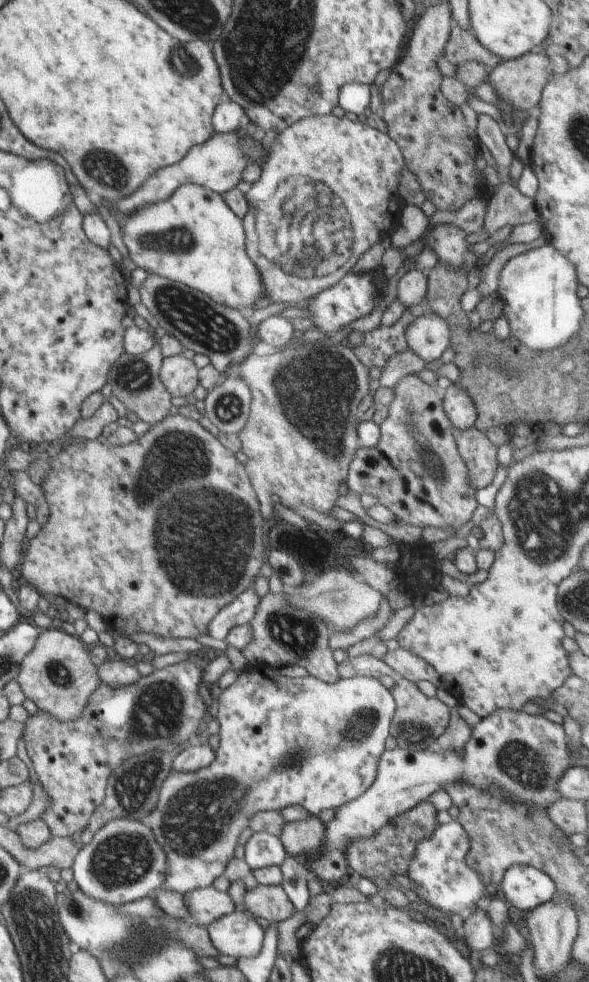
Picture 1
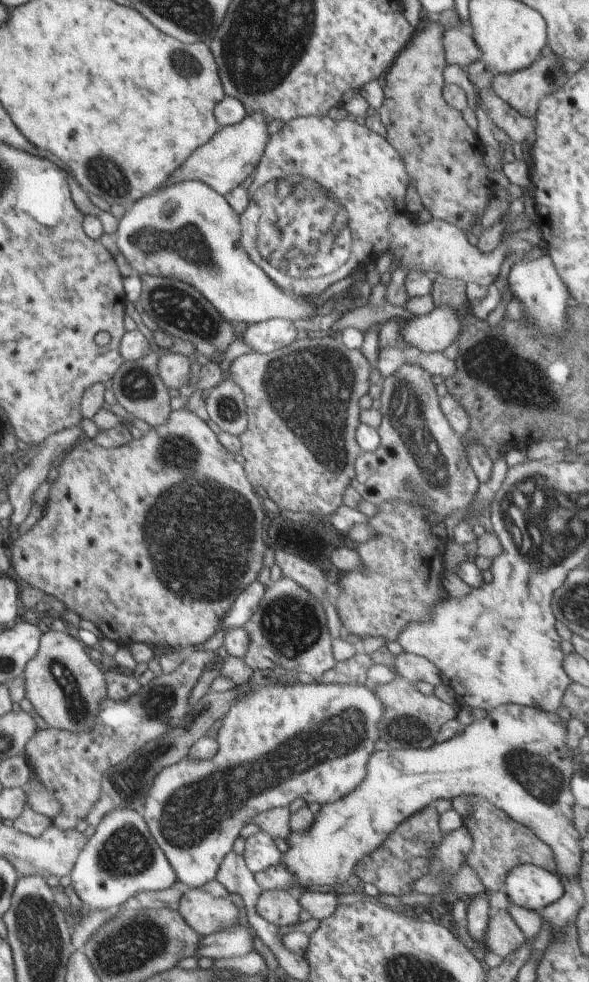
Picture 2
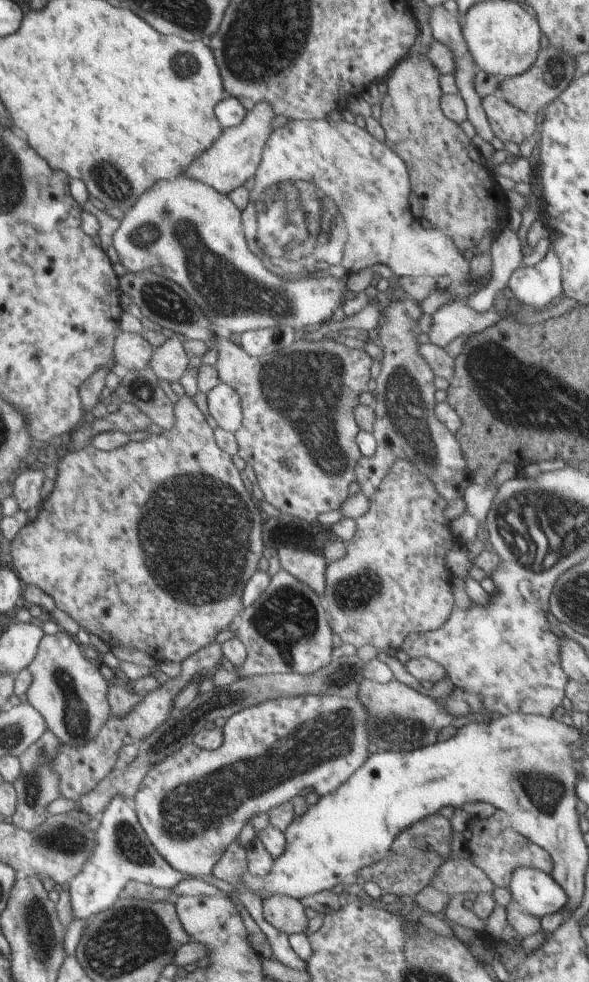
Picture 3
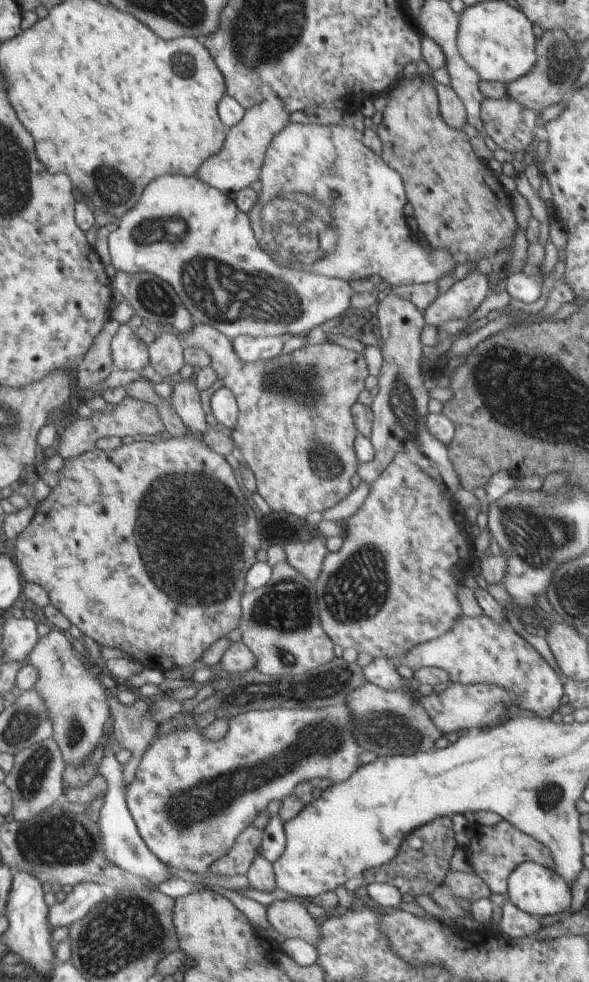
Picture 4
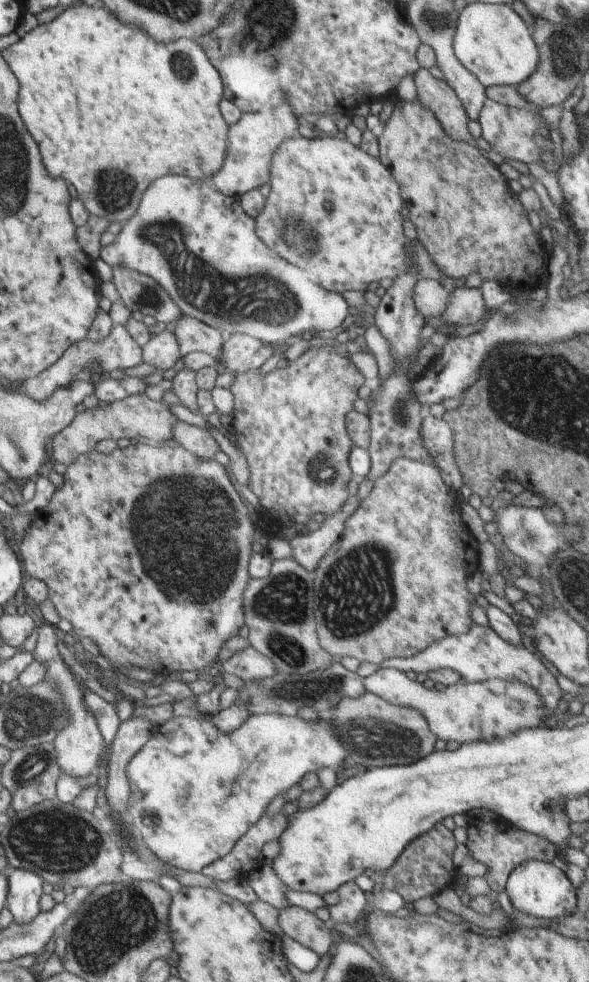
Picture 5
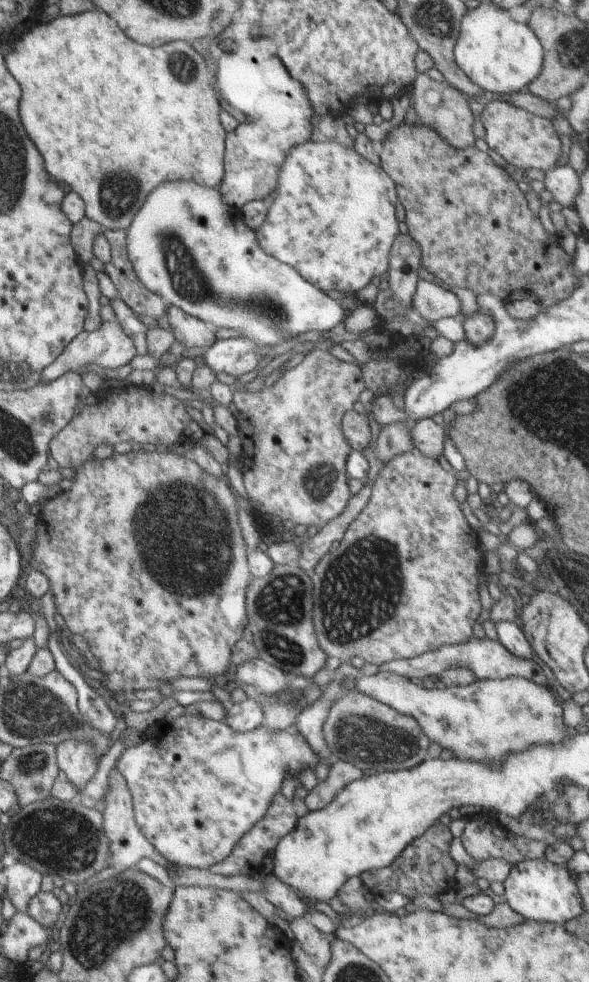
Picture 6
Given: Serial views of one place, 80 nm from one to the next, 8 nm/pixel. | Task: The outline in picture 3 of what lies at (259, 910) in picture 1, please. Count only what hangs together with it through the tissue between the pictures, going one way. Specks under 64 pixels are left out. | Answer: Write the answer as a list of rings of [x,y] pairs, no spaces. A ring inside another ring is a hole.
[[[278,893],[263,902],[264,918],[288,936],[296,933],[305,934],[309,918],[304,909],[305,906],[295,897]]]

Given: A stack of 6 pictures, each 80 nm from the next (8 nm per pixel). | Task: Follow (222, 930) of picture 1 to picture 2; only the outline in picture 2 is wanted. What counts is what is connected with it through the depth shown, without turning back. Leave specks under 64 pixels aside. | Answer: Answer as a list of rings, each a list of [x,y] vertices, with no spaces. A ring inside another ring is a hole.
[[[238,923],[227,931],[200,939],[197,949],[204,954],[205,962],[216,958],[243,957],[254,950],[250,932]]]

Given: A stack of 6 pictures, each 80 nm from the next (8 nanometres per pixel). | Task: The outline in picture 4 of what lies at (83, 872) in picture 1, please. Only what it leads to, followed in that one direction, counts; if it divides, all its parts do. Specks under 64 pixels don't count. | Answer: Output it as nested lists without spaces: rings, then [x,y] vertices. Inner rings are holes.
[[[109,712],[108,718],[104,723],[103,753],[99,763],[97,764],[97,772],[106,779],[107,791],[105,792],[105,802],[99,810],[99,824],[102,836],[103,847],[106,849],[106,858],[112,861],[112,864],[120,868],[155,882],[163,882],[169,878],[174,879],[170,868],[168,868],[147,846],[142,840],[138,832],[133,815],[129,813],[125,801],[125,790],[123,788],[123,774],[120,770],[120,763],[116,760],[115,754],[117,748],[111,741],[114,717]],[[78,883],[73,886],[62,903],[50,907],[47,922],[54,928],[69,926],[83,919],[98,902],[102,902],[111,889],[94,883]]]

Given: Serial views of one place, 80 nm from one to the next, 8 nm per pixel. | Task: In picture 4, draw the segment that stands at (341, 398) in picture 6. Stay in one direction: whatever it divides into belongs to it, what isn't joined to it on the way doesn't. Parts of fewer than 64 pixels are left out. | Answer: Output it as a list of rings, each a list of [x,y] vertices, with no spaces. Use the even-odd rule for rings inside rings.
[[[194,323],[191,331],[176,333],[176,336],[178,336],[180,342],[183,344],[183,348],[192,346],[194,346],[194,348],[203,348],[208,353],[208,356],[210,356],[211,367],[217,372],[217,376],[224,378],[223,386],[228,387],[235,394],[239,413],[232,436],[242,452],[244,462],[248,464],[248,467],[255,474],[258,494],[262,495],[271,510],[299,517],[305,517],[307,514],[322,514],[323,510],[336,506],[338,502],[346,498],[346,496],[352,492],[353,488],[352,485],[350,485],[350,478],[354,478],[358,465],[354,450],[355,438],[358,432],[355,427],[356,422],[354,421],[353,406],[356,404],[360,392],[365,389],[364,381],[369,375],[366,361],[364,360],[365,357],[362,353],[358,354],[353,350],[327,342],[296,349],[292,355],[276,363],[273,360],[250,363],[247,359],[240,358],[236,352],[234,352],[230,338],[222,334],[222,331],[219,331],[216,327],[208,326],[206,323]]]

